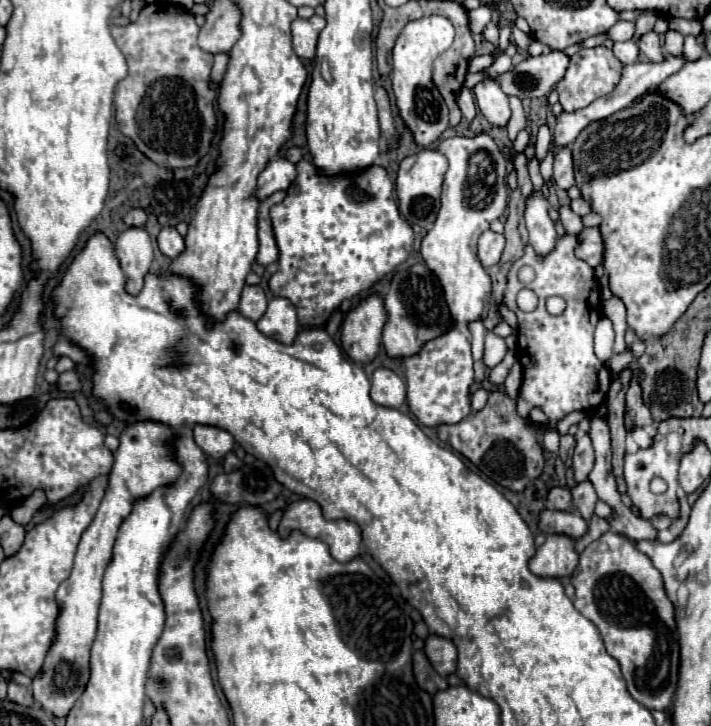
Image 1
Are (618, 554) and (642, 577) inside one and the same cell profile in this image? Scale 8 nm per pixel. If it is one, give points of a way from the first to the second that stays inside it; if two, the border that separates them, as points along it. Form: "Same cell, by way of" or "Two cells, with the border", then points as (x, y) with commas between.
Same cell, by way of (621, 560)

